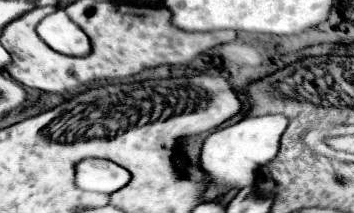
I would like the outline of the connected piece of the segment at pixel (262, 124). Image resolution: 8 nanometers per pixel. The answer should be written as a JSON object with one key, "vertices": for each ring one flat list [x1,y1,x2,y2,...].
{"vertices":[[279,114,243,118,241,122,215,130,201,146,199,166,211,178,213,186,225,186,225,190,241,190,255,180,255,172,271,162,279,150,279,138,287,128,287,118]]}

